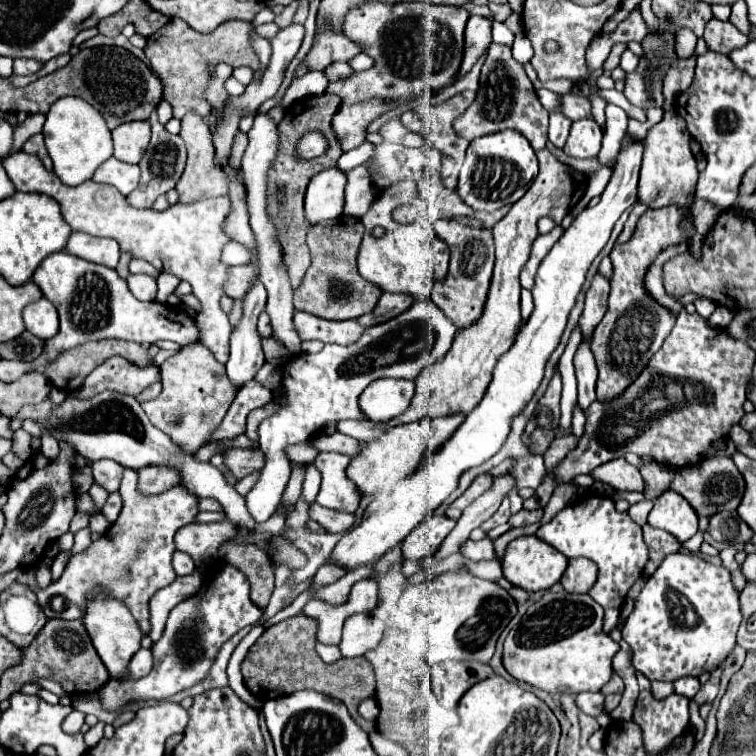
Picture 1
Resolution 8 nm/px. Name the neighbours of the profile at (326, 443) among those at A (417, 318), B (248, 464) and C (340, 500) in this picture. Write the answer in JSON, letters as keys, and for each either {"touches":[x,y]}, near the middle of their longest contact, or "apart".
{"A":{"touches":[315,434]},"B":"apart","C":{"touches":[337,452]}}

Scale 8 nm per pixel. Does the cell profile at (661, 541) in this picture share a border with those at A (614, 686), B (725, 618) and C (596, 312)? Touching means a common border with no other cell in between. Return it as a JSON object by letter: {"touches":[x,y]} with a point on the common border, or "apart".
{"A":"apart","B":{"touches":[661,561]},"C":"apart"}

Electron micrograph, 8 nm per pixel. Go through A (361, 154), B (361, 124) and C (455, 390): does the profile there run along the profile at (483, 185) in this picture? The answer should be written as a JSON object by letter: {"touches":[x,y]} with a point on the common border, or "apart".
{"A":"apart","B":"apart","C":{"touches":[532,180]}}

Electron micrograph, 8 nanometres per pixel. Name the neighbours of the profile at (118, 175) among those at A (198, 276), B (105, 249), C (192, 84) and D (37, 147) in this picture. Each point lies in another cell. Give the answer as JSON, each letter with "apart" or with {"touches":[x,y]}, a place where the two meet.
{"A":{"touches":[110,185]},"B":"apart","C":"apart","D":"apart"}

